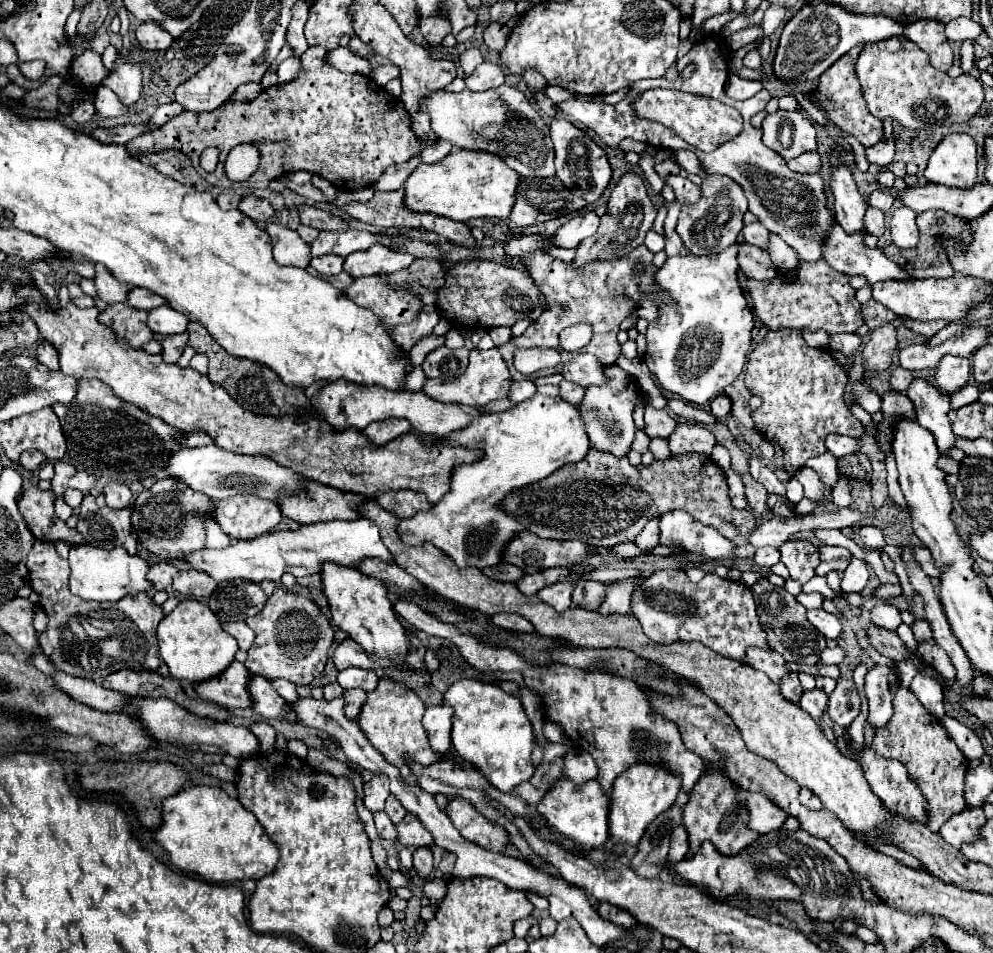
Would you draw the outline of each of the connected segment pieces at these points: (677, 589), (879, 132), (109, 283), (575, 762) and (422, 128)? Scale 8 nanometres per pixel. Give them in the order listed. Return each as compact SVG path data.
M662 569L642 579L632 593L632 613L642 625L642 631L654 639L654 643L674 641L698 641L712 651L744 661L746 647L768 647L766 633L758 623L756 603L752 591L730 579L722 579L716 573L708 573L700 583L692 583L686 573L678 569Z
M854 47L842 59L838 59L838 63L834 63L834 67L830 67L830 71L826 71L826 75L822 75L818 79L814 97L818 99L818 103L822 105L822 109L826 111L830 121L834 121L840 129L850 131L866 147L866 145L876 145L876 143L884 141L884 129L882 129L882 121L876 119L868 111L866 101L862 97L862 87L860 87L856 71L854 71L856 59L860 57L860 53L862 53L862 47Z
M96 265L94 285L98 289L98 297L110 305L112 303L124 303L128 299L130 289L132 289L128 283L114 279L114 275L110 275L110 271L102 265Z
M568 751L564 757L564 775L574 783L596 779L598 767L588 751Z
M416 113L416 115L412 115L412 129L414 129L414 133L424 141L432 141L432 143L436 143L438 141L438 137L434 137L434 133L432 133L432 129L430 129L430 115L422 115L422 113Z

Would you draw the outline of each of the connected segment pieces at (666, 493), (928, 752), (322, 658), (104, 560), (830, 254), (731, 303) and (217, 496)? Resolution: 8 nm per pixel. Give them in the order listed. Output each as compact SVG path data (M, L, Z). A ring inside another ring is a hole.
M594 451L586 455L580 463L568 463L566 467L558 469L554 475L524 487L522 491L512 491L504 499L506 511L514 513L514 517L522 519L526 527L544 539L580 539L594 547L612 547L622 541L634 541L636 535L644 529L644 525L660 513L682 509L694 515L700 523L714 527L726 539L734 539L738 535L748 535L756 527L754 515L744 509L738 511L730 505L728 485L724 471L704 455L676 455L664 461L654 461L650 467L634 467L628 459L616 459L610 453Z
M898 689L894 697L894 715L874 735L872 745L882 757L896 759L908 769L908 777L918 785L926 799L926 827L938 833L938 829L958 811L966 807L964 801L964 775L966 757L956 743L946 735L940 721L930 715L910 689Z
M282 585L276 587L264 609L246 621L248 627L256 633L256 643L248 651L248 659L244 663L248 671L258 673L268 681L288 679L298 687L310 685L314 677L322 675L334 643L334 629L324 613L320 629L312 629L312 621L318 619L318 615L320 609L314 601L292 593Z
M90 543L82 545L72 545L70 555L70 581L68 587L74 595L82 599L92 599L92 601L118 601L124 595L132 595L136 591L148 591L152 589L150 581L146 579L148 573L148 563L138 557L138 555L128 555L122 547L116 549L100 549Z
M836 225L824 243L826 263L850 277L864 275L872 285L886 279L894 281L912 279L906 269L890 261L880 249L866 247L862 239L864 235L846 235L842 227Z
M734 243L734 247L728 247L726 251L718 255L704 255L696 257L692 253L688 255L676 255L668 257L666 263L656 273L656 283L666 289L668 299L658 303L658 317L648 325L646 331L646 353L644 363L656 375L660 385L680 395L688 403L706 405L716 395L720 395L728 385L734 383L734 379L742 373L746 355L752 345L752 329L754 329L754 315L752 309L744 297L744 291L738 283L738 249L740 245Z
M216 445L208 447L196 447L196 449L178 449L172 453L168 467L168 475L186 483L190 489L200 491L208 495L212 501L220 501L226 497L234 497L238 493L242 495L258 495L262 499L276 499L278 491L296 491L304 477L290 471L288 467L278 467L272 459L262 459L260 455L238 455L224 449L218 449Z

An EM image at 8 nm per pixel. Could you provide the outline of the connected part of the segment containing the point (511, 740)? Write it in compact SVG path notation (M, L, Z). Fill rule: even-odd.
M462 679L448 687L442 699L444 705L452 707L452 745L456 753L482 771L482 775L500 791L508 793L522 781L528 781L534 773L530 759L534 733L526 719L518 697L504 693L500 687L480 683L474 679Z

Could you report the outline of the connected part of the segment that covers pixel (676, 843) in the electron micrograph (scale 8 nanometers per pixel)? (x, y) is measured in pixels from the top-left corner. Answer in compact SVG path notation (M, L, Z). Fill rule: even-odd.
M678 825L674 829L674 833L672 833L672 839L670 839L670 855L668 855L668 859L678 861L686 853L688 853L688 833L686 833L686 829L682 825Z

